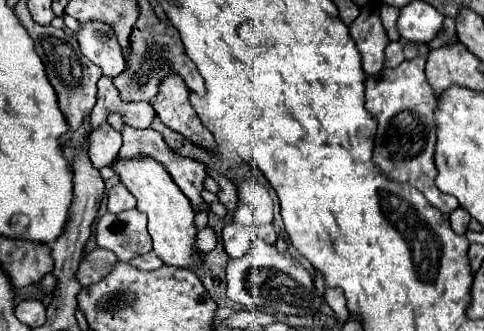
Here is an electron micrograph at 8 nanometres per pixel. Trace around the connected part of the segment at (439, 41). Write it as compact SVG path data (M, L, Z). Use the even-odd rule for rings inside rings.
M446 16L443 21L443 31L439 36L429 42L428 45L430 49L436 49L457 40L455 20Z

